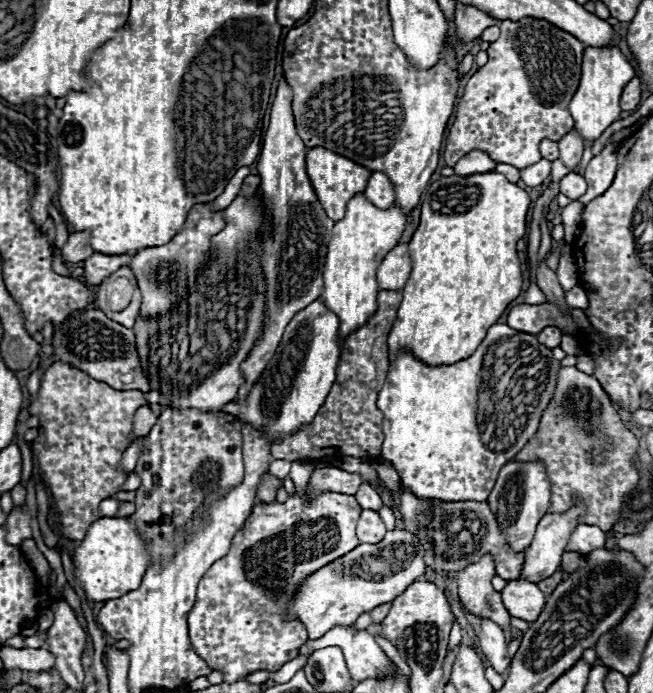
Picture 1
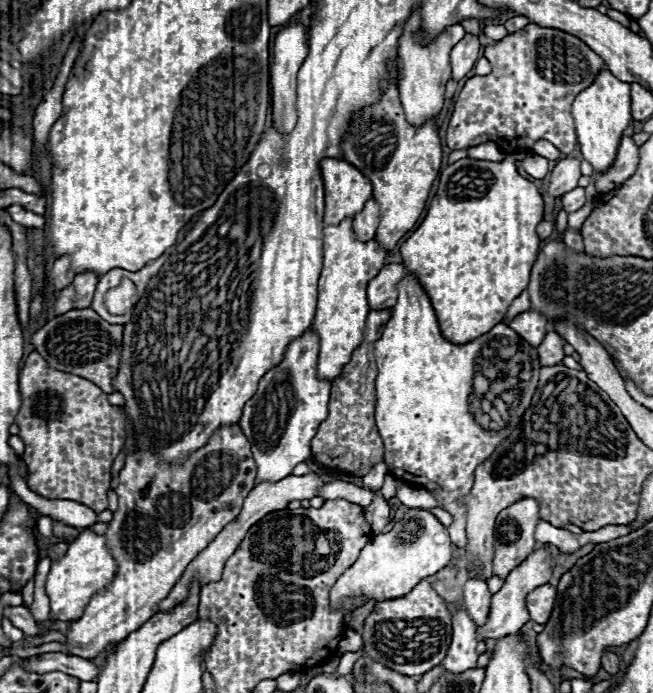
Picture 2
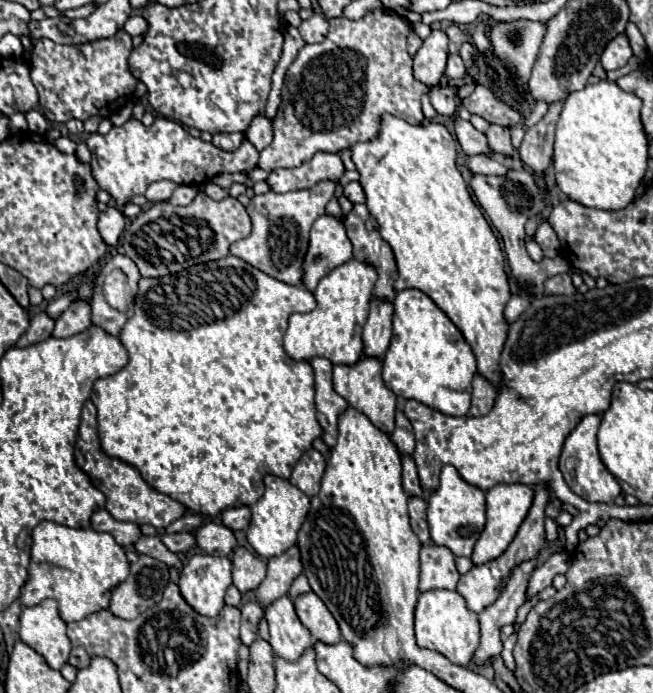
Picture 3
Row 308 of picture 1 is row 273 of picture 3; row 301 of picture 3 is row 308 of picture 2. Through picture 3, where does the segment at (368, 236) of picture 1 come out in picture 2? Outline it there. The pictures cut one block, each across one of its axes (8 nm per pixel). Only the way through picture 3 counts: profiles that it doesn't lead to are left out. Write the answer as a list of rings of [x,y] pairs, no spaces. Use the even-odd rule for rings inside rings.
[[[346,218],[338,228],[324,228],[324,266],[318,282],[318,306],[312,322],[312,330],[320,334],[320,358],[318,376],[334,380],[340,376],[344,364],[348,364],[352,352],[360,346],[366,316],[370,312],[366,286],[382,270],[386,250],[378,240],[360,242],[352,230],[352,218]]]

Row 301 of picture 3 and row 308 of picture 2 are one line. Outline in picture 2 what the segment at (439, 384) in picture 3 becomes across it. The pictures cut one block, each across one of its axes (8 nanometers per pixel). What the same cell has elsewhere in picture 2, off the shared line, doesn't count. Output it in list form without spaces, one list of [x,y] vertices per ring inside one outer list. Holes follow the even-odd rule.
[[[406,274],[398,282],[398,292],[394,314],[380,340],[374,342],[378,364],[376,424],[386,446],[384,462],[394,476],[410,484],[420,484],[452,514],[452,524],[448,526],[452,544],[466,546],[464,496],[472,490],[474,470],[488,460],[508,436],[506,428],[502,434],[486,432],[470,414],[468,396],[472,394],[476,360],[482,346],[492,340],[510,340],[510,348],[518,350],[524,350],[524,342],[506,324],[496,324],[478,340],[456,346],[438,334],[438,320],[432,304],[414,276]]]

